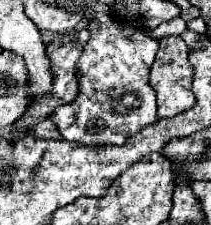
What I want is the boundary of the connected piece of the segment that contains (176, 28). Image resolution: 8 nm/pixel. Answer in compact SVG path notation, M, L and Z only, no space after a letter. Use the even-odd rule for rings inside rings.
M173 18L173 20L169 20L169 22L163 22L163 24L159 24L155 30L151 30L149 34L153 36L153 38L163 38L163 36L167 36L167 34L175 34L175 36L179 36L179 34L183 34L183 30L187 28L187 22L183 20L183 18Z

